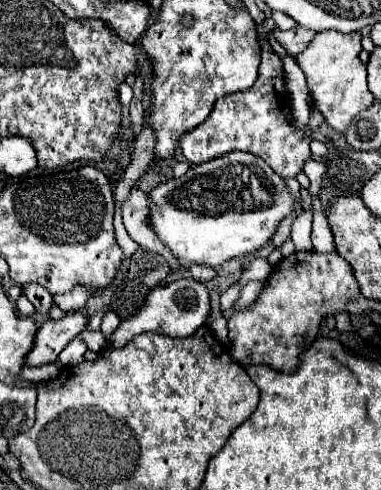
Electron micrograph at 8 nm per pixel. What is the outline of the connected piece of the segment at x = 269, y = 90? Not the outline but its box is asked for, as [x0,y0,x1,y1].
[180,43,324,177]

